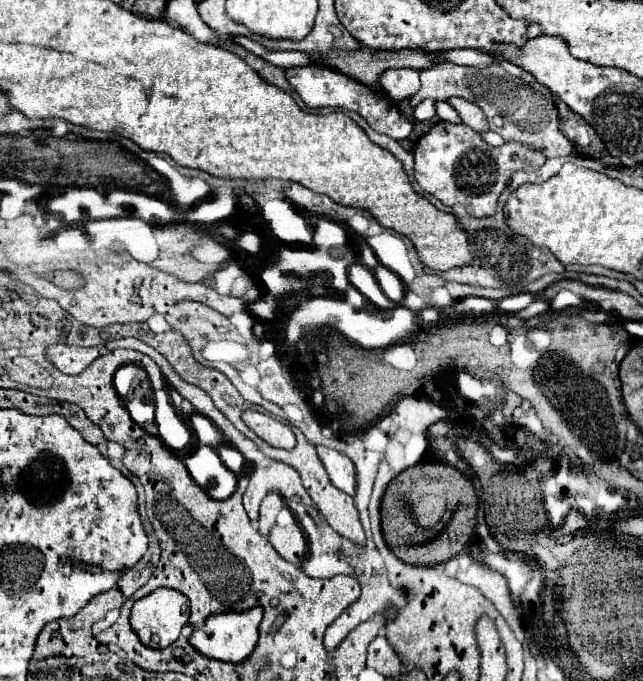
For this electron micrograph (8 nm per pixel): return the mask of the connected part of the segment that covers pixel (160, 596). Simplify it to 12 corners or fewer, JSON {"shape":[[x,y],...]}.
{"shape":[[156,589],[134,603],[130,625],[146,647],[180,637],[190,601]]}

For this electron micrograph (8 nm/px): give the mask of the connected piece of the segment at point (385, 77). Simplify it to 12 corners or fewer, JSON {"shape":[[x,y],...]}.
{"shape":[[388,69],[380,85],[394,99],[402,101],[420,89],[416,69]]}

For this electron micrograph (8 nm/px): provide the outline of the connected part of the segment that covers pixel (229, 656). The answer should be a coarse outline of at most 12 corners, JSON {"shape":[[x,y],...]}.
{"shape":[[262,607],[210,615],[190,643],[242,663],[256,647]]}

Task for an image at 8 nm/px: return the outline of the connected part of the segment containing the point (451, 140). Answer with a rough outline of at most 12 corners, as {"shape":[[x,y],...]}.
{"shape":[[438,121],[414,147],[414,177],[444,205],[490,217],[516,171],[546,155],[492,147]]}

